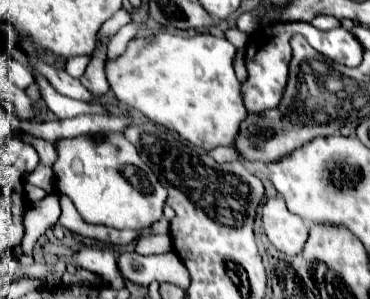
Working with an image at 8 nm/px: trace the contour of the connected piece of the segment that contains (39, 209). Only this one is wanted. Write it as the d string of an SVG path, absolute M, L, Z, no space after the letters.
M46 196L44 200L40 200L36 204L30 204L26 208L26 214L24 214L26 236L24 236L24 242L21 244L24 248L24 254L19 258L19 262L22 262L22 264L32 264L34 262L32 252L36 240L50 226L54 226L58 222L58 218L60 218L60 200L58 198Z

